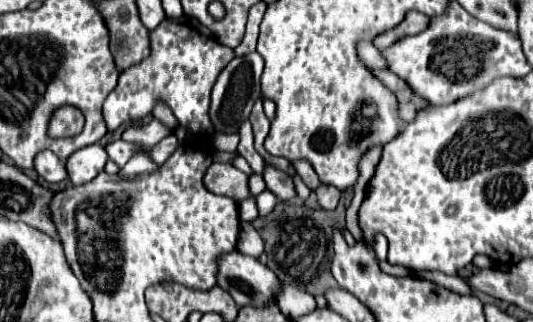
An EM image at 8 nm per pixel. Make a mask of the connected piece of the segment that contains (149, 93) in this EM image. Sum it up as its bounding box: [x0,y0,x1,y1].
[102,17,234,135]

